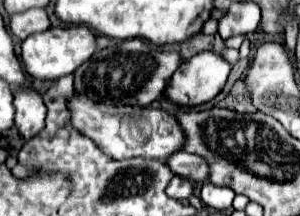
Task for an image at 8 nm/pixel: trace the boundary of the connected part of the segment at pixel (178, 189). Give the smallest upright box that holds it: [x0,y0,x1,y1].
[167,175,193,199]

